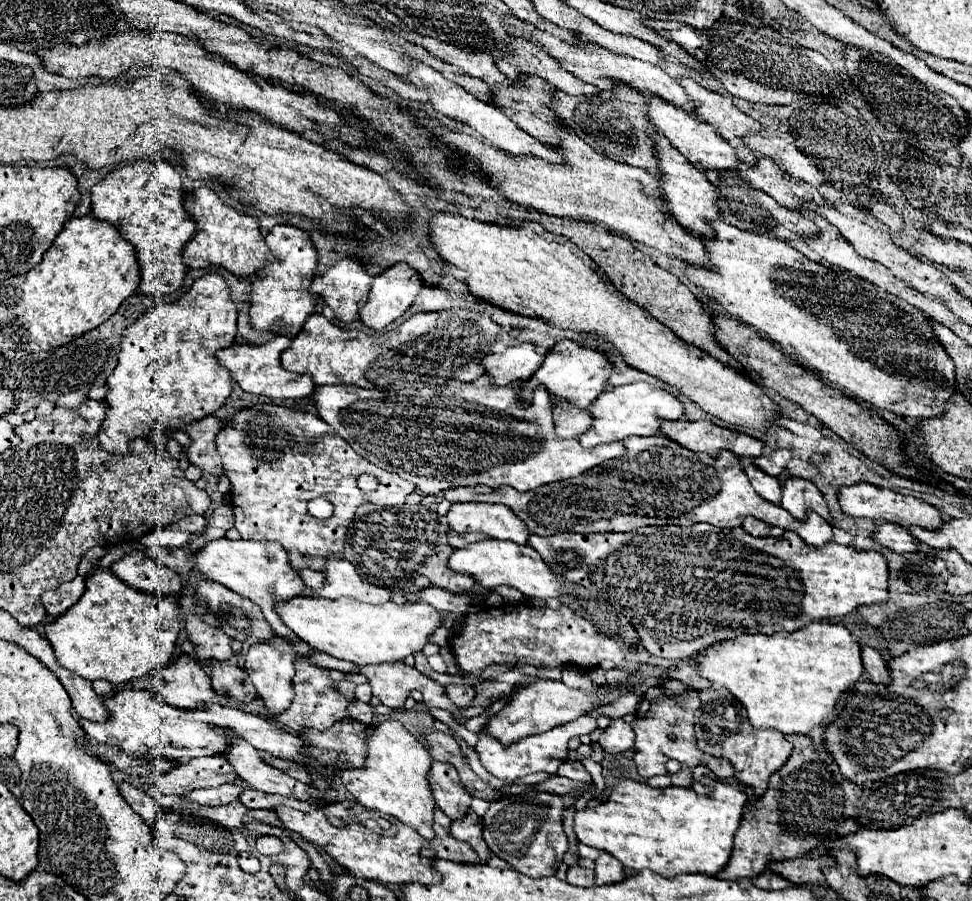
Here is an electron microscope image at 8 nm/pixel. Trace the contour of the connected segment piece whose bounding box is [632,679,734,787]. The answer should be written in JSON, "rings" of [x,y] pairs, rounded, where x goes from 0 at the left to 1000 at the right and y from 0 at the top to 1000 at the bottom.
{"rings":[[[683,754],[679,760],[669,762],[660,774],[658,774],[658,785],[654,789],[654,800],[650,802],[650,809],[654,814],[652,822],[652,847],[656,851],[656,858],[667,865],[673,860],[689,860],[685,853],[687,842],[698,842],[700,845],[700,856],[691,858],[691,871],[695,873],[710,873],[712,871],[712,853],[716,849],[726,849],[739,865],[751,865],[755,862],[755,851],[751,849],[749,842],[735,840],[728,836],[722,836],[716,827],[716,816],[714,816],[714,780],[708,780],[698,774],[718,774],[716,765],[708,762],[702,756],[695,754]]]}

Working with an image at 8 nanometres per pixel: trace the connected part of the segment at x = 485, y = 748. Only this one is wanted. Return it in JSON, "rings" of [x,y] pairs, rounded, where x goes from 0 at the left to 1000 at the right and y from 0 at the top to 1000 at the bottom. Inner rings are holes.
{"rings":[[[599,794],[597,798],[593,800],[586,800],[578,807],[570,807],[562,814],[556,814],[556,816],[545,816],[545,818],[539,818],[531,825],[525,825],[525,827],[516,827],[510,818],[506,818],[500,809],[496,809],[492,814],[492,829],[490,829],[490,836],[492,836],[492,842],[496,847],[496,851],[506,858],[508,862],[512,862],[514,867],[523,869],[523,871],[529,871],[533,865],[541,862],[541,860],[547,860],[547,858],[564,858],[564,860],[570,860],[574,856],[574,851],[584,842],[584,822],[591,818],[591,816],[597,816],[597,814],[609,814],[613,809],[613,798],[607,796],[607,794]]]}

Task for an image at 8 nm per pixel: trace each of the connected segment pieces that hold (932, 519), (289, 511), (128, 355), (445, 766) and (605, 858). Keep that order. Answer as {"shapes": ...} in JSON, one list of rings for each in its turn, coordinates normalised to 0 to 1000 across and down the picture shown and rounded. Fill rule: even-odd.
{"shapes":[[[[883,536],[879,541],[866,541],[866,545],[862,547],[862,554],[864,554],[864,563],[870,572],[877,572],[877,574],[893,574],[893,576],[912,576],[916,580],[924,580],[924,583],[930,583],[930,585],[936,585],[936,583],[944,583],[944,585],[951,585],[951,587],[961,587],[961,585],[969,585],[971,583],[971,576],[969,576],[969,569],[953,558],[951,554],[942,554],[938,549],[928,549],[928,547],[922,547],[922,545],[916,545],[916,543],[905,543],[901,538],[895,538],[895,536]]],[[[265,447],[265,450],[255,452],[255,454],[245,454],[245,456],[233,467],[230,476],[226,476],[226,481],[222,483],[222,498],[224,498],[224,505],[228,507],[230,527],[237,532],[237,538],[239,538],[239,541],[237,541],[237,543],[239,543],[239,545],[237,545],[237,552],[239,552],[239,560],[241,560],[241,578],[243,578],[241,585],[247,589],[249,598],[265,598],[265,600],[284,600],[284,603],[288,603],[288,605],[294,609],[294,614],[296,614],[296,623],[298,623],[300,632],[305,632],[305,634],[309,634],[309,632],[331,634],[331,629],[333,629],[333,618],[340,616],[340,612],[344,612],[344,614],[352,614],[352,612],[354,612],[354,598],[356,598],[358,583],[360,583],[360,578],[364,576],[364,569],[366,569],[366,565],[368,565],[372,558],[385,558],[385,560],[389,560],[389,563],[401,565],[401,563],[416,560],[418,549],[424,547],[424,545],[428,545],[428,538],[426,538],[426,536],[414,532],[414,529],[407,527],[407,525],[399,525],[399,523],[395,523],[395,521],[383,516],[381,512],[377,512],[377,509],[370,507],[368,503],[364,503],[362,496],[360,496],[352,485],[344,483],[342,476],[340,476],[340,472],[333,469],[333,467],[331,467],[329,463],[325,463],[323,458],[309,456],[309,454],[298,454],[298,452],[282,450],[282,447]],[[372,525],[381,525],[381,527],[385,527],[385,529],[389,532],[389,543],[383,545],[383,549],[377,549],[377,547],[366,538],[366,534],[368,534],[368,529],[370,529]],[[325,552],[333,552],[333,554],[337,554],[337,556],[344,560],[342,574],[337,574],[337,576],[325,576],[325,574],[321,574],[321,572],[317,569],[317,563],[315,563],[315,560],[317,560],[317,556],[321,556],[321,554],[325,554]]],[[[226,303],[208,305],[183,334],[158,339],[148,345],[148,350],[128,367],[121,405],[109,423],[113,430],[109,438],[113,454],[101,478],[105,496],[113,503],[130,503],[132,487],[136,485],[151,486],[158,476],[187,476],[191,469],[214,463],[226,454],[239,436],[239,418],[237,412],[233,412],[233,407],[222,398],[222,390],[241,381],[243,352],[243,336],[237,332],[237,321]]],[[[447,845],[442,849],[440,858],[440,869],[447,880],[449,893],[463,907],[463,909],[473,909],[477,902],[484,898],[484,882],[475,873],[471,858],[463,847]]],[[[617,947],[617,951],[613,953],[613,982],[626,982],[626,980],[636,980],[642,976],[642,962],[640,958],[626,949],[626,947]]]]}

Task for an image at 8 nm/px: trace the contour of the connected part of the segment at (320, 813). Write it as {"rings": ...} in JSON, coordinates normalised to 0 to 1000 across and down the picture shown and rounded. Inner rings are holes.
{"rings":[[[366,889],[337,893],[333,898],[325,898],[319,902],[311,902],[298,896],[284,896],[284,902],[290,909],[292,920],[298,920],[307,925],[311,931],[333,940],[335,947],[344,951],[352,962],[360,964],[360,969],[374,976],[409,980],[409,982],[418,980],[447,982],[455,978],[455,971],[447,964],[447,958],[451,953],[463,953],[467,958],[479,958],[479,960],[494,958],[492,947],[481,936],[467,931],[465,927],[436,931],[434,927],[430,927],[430,922],[405,909],[403,905],[379,900],[377,896],[370,896],[370,891]],[[337,907],[352,907],[356,913],[352,918],[346,918],[337,911]]]}

